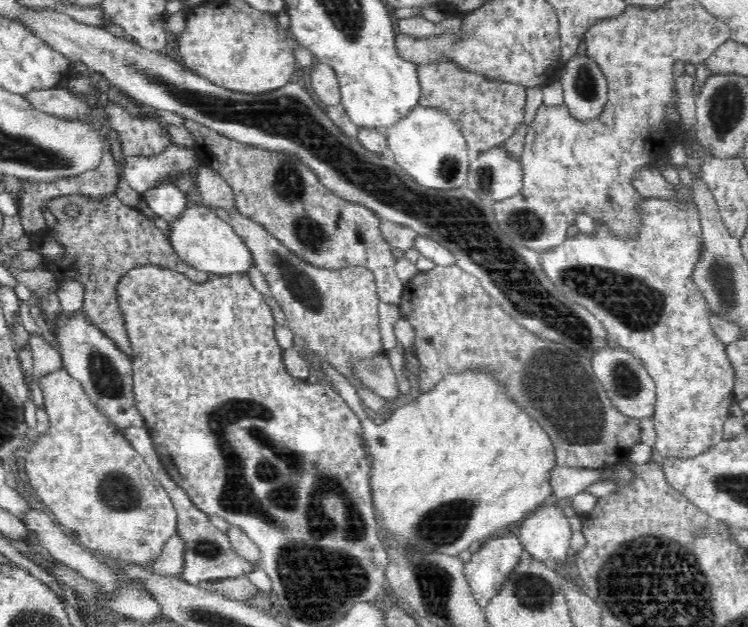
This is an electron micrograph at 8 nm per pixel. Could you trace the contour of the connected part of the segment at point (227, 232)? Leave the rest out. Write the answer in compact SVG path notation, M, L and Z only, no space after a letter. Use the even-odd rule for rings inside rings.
M190 203L186 212L169 225L169 241L174 252L186 265L192 266L195 270L218 277L229 277L232 274L240 274L246 277L252 264L255 264L253 254L242 237L234 232L232 225L222 221L222 218L212 213L205 206Z

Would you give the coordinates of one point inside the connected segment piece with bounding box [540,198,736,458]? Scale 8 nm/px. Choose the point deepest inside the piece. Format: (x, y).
(642, 291)

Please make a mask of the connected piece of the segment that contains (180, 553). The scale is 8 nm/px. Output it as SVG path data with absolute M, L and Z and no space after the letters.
M174 534L163 546L161 553L153 560L144 563L154 574L178 576L184 566L184 543L179 534Z

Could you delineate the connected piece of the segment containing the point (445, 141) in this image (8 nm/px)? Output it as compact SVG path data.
M418 105L396 125L384 127L382 132L387 135L388 153L419 185L440 190L467 186L472 155L459 124L446 111Z

